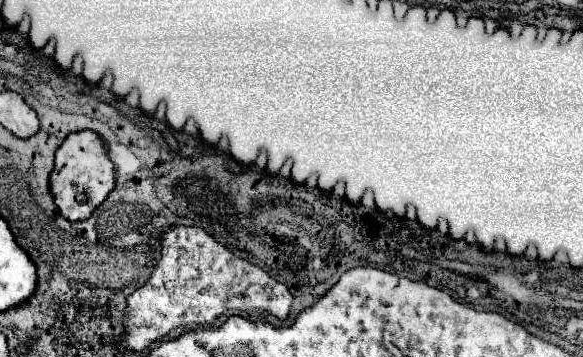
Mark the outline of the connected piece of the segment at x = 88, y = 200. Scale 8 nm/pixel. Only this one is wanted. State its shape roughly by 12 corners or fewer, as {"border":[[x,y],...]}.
{"border":[[94,131],[56,151],[50,191],[68,221],[84,221],[116,187]]}

